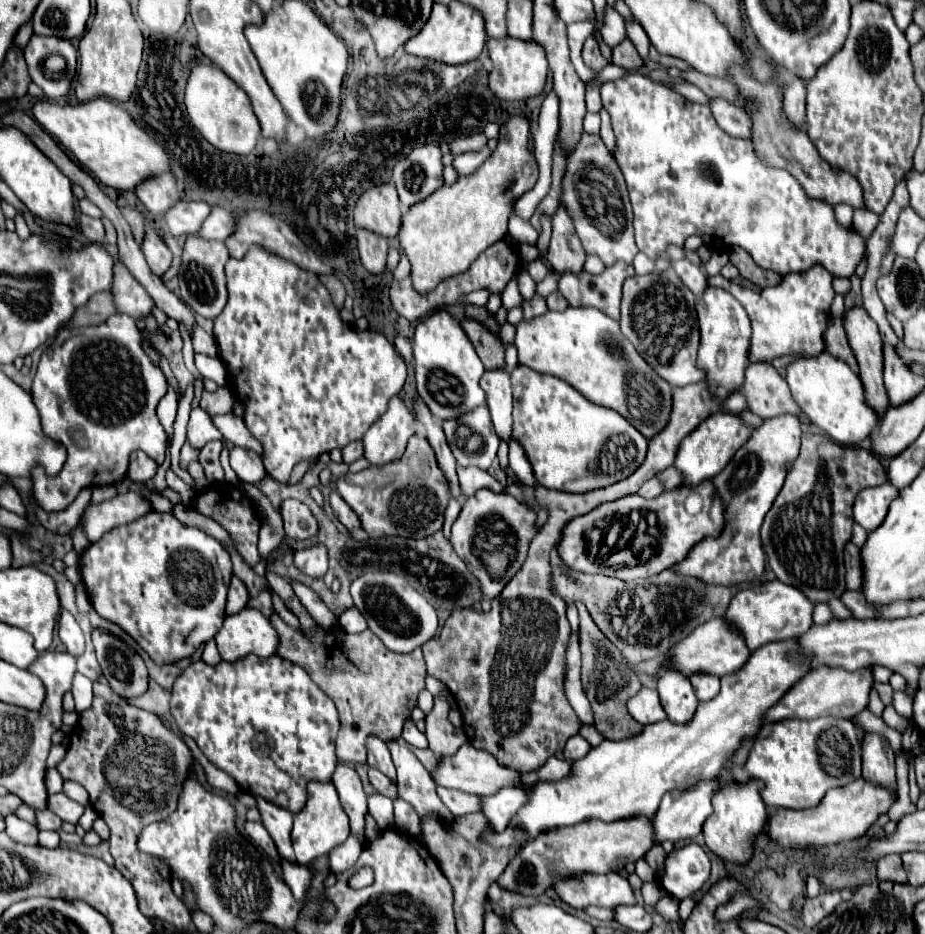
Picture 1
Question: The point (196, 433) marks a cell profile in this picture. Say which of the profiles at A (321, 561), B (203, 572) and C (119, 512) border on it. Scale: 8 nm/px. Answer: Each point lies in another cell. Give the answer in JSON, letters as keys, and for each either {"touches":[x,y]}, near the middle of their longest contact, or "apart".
{"A":"apart","B":"apart","C":"apart"}

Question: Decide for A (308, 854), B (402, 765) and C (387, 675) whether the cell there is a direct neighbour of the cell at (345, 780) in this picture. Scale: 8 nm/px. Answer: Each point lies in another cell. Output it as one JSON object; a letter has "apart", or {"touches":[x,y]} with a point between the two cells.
{"A":{"touches":[342,806]},"B":"apart","C":{"touches":[347,763]}}

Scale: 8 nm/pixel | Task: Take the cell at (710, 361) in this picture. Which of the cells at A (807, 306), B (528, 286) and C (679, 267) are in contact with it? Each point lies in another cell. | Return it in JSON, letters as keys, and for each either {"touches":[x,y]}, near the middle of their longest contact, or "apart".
{"A":{"touches":[743,309]},"B":"apart","C":{"touches":[702,291]}}

